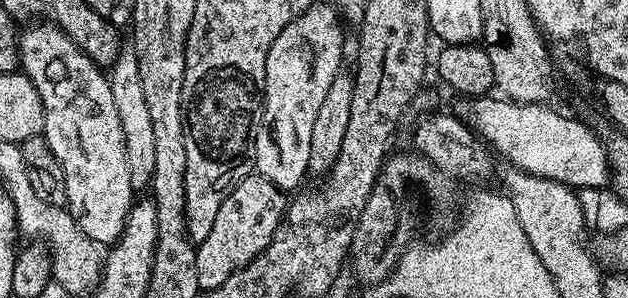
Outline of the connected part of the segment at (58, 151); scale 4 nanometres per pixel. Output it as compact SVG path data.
M54 25L46 26L35 27L32 31L27 31L24 35L22 32L18 36L21 71L22 74L30 77L37 89L37 93L41 97L41 105L43 106L43 130L41 134L43 140L49 145L49 149L53 149L53 157L57 157L57 161L61 165L61 173L65 177L65 193L67 194L65 206L67 210L71 212L71 215L77 221L77 225L81 225L81 229L93 242L100 245L110 245L116 243L121 237L121 233L125 229L127 214L131 212L131 204L133 202L133 196L131 196L133 188L129 181L129 165L125 165L125 133L121 133L121 117L117 117L117 105L113 102L111 80L105 74L104 68L100 67L98 63L94 63L65 32L60 31Z

